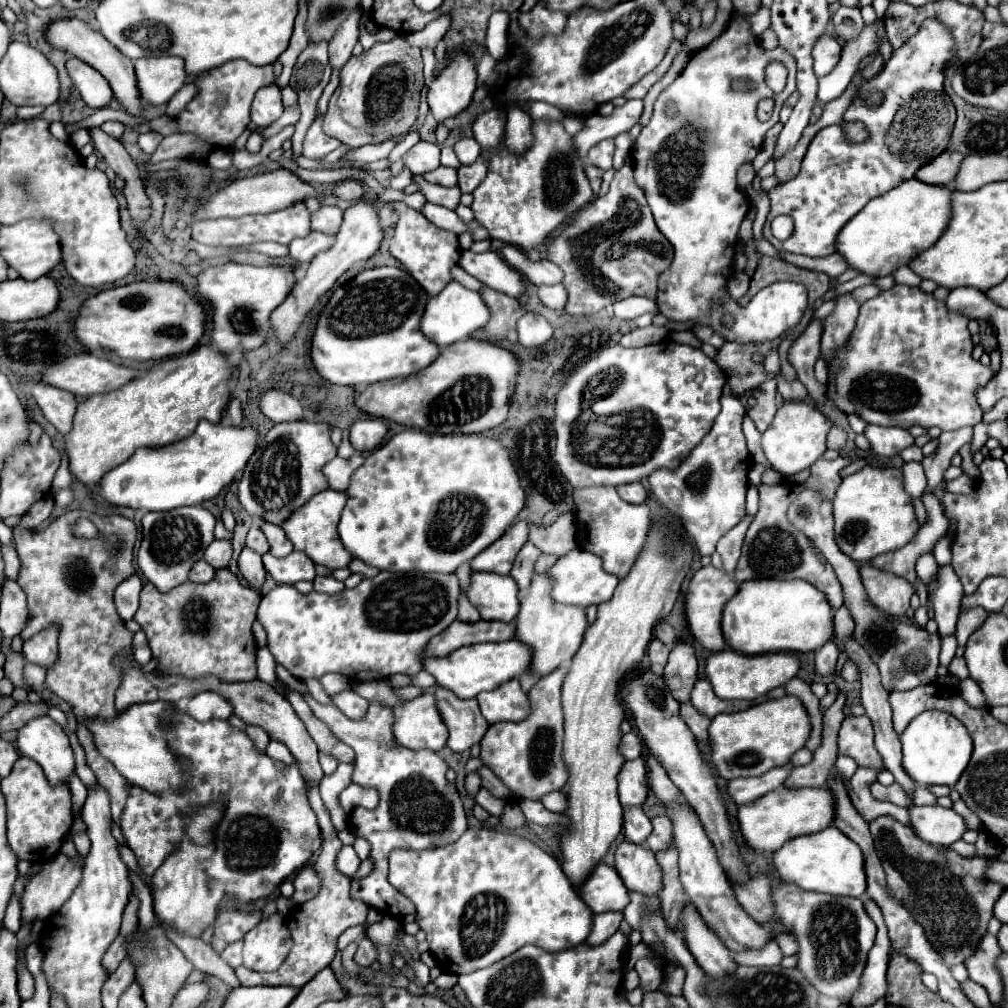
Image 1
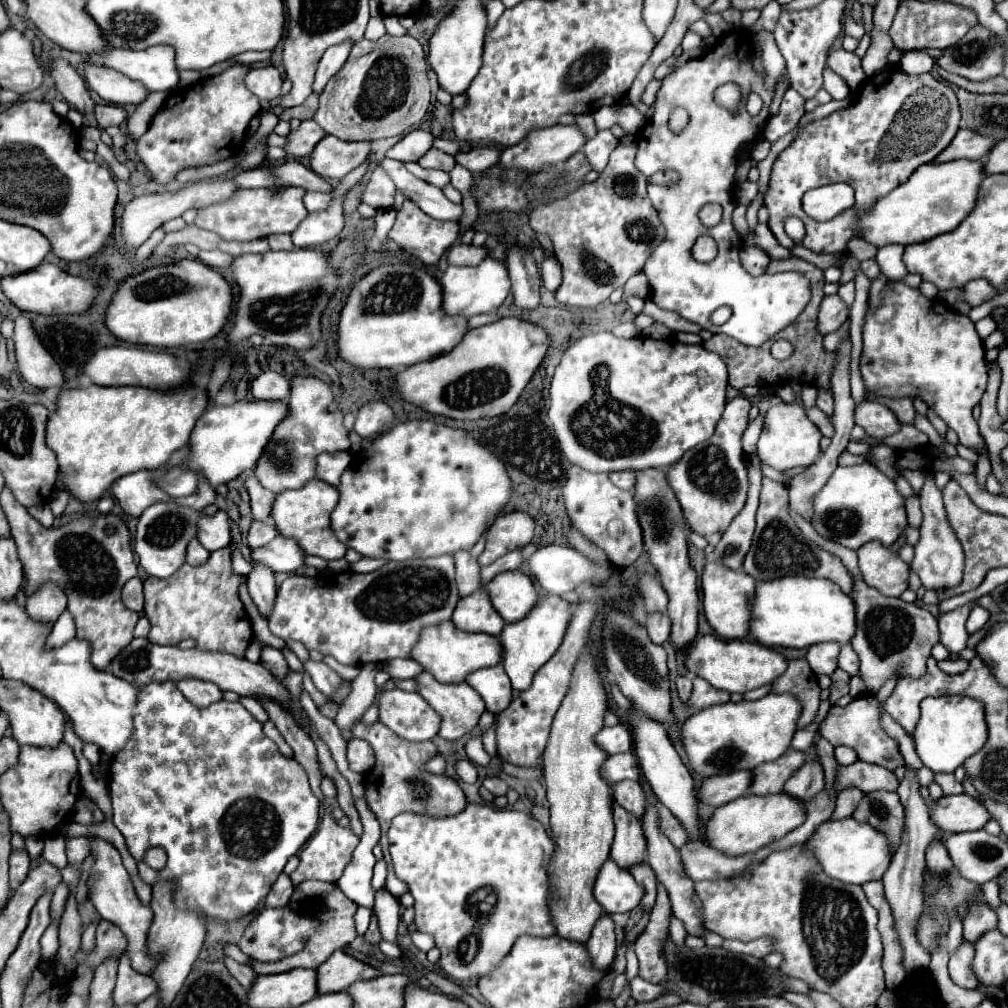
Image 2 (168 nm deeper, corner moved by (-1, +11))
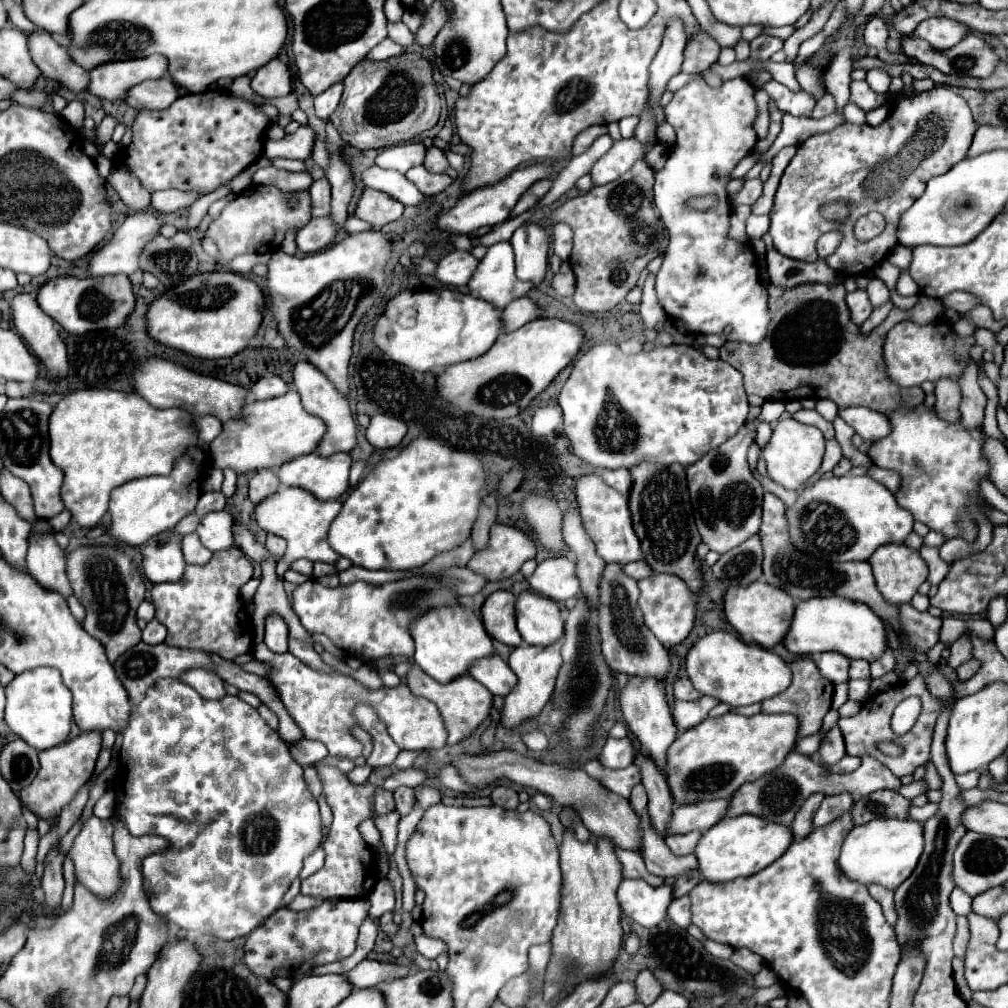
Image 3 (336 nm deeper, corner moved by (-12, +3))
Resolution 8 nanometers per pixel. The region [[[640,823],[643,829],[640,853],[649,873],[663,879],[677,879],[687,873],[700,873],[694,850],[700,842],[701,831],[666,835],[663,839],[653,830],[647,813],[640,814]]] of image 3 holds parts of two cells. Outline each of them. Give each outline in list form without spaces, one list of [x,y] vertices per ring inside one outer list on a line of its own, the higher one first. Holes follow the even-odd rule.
[[[647,813],[640,814],[643,829],[643,847],[640,850],[649,873],[663,879],[676,878],[687,873],[700,873],[695,853],[675,855],[665,845],[665,840],[655,833]]]
[[[693,830],[685,834],[671,834],[664,838],[665,845],[675,855],[686,855],[694,853],[697,844],[702,836],[701,831]]]

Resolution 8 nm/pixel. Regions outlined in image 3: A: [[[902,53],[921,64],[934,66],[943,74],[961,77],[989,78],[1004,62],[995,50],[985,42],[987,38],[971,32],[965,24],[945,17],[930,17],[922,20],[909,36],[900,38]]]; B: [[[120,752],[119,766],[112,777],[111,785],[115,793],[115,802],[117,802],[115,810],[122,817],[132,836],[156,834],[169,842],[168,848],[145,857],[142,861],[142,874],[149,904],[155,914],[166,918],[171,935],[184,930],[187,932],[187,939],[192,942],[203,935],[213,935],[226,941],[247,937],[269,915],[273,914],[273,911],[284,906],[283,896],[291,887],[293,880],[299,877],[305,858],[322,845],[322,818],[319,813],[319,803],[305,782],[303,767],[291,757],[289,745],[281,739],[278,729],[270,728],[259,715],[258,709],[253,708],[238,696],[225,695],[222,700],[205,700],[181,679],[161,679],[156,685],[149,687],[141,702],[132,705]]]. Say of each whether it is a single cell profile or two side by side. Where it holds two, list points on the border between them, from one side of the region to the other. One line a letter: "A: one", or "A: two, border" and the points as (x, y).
A: two, border (971, 32), (955, 45), (946, 49), (935, 49), (924, 40), (909, 37)
B: one

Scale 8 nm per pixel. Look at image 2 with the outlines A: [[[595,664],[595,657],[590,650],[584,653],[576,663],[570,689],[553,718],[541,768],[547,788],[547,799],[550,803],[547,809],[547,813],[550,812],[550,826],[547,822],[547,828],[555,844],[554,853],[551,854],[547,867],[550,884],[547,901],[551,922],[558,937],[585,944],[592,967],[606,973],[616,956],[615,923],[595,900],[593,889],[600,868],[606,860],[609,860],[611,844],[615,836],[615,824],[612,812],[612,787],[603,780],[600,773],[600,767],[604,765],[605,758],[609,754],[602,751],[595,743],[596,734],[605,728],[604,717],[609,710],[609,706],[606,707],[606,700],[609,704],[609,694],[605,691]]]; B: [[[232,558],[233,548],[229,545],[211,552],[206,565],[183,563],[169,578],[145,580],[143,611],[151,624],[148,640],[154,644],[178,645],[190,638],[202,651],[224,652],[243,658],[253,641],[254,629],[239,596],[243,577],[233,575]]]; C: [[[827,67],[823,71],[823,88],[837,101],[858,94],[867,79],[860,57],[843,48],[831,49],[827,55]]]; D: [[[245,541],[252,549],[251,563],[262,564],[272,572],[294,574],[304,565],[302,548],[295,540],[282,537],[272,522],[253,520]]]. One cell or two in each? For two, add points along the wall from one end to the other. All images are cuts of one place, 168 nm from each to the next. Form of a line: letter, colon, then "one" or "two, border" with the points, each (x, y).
A: two, border (605, 913), (595, 922), (585, 943)
B: one
C: two, border (828, 68), (831, 68), (844, 80), (852, 93)
D: two, border (279, 533), (267, 543), (252, 549)

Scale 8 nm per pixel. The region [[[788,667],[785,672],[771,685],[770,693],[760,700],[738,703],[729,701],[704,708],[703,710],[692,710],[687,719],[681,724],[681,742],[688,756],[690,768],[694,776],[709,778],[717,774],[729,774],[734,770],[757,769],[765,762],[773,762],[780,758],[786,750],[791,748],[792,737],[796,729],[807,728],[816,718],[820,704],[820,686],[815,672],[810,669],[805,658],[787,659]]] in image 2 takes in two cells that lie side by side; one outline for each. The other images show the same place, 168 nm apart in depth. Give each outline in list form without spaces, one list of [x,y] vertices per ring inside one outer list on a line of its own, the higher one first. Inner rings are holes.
[[[805,658],[787,659],[785,672],[771,685],[771,694],[792,694],[802,706],[797,729],[807,728],[816,718],[820,704],[820,686],[815,672]]]
[[[769,693],[760,700],[729,701],[703,710],[692,710],[681,724],[680,738],[694,776],[704,779],[733,773],[734,770],[752,772],[765,762],[777,760],[791,748],[801,711],[798,699],[786,693]]]

